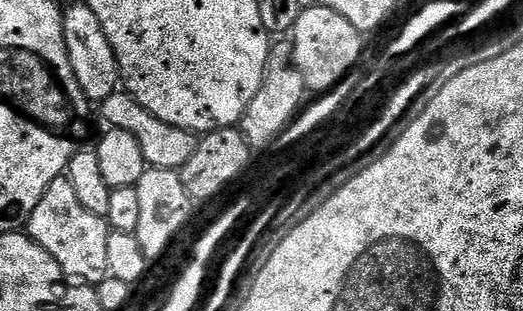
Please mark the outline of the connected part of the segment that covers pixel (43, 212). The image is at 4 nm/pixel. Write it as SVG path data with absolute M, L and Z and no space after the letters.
M67 177L47 185L47 193L39 197L39 205L35 205L27 224L29 238L55 257L65 276L85 285L96 285L110 278L107 265L107 237L110 230L105 216L91 213L81 204Z

